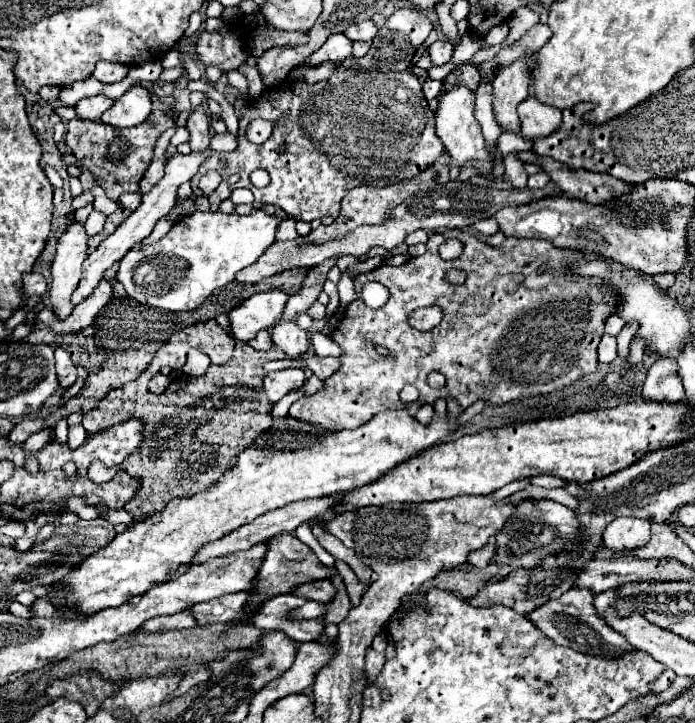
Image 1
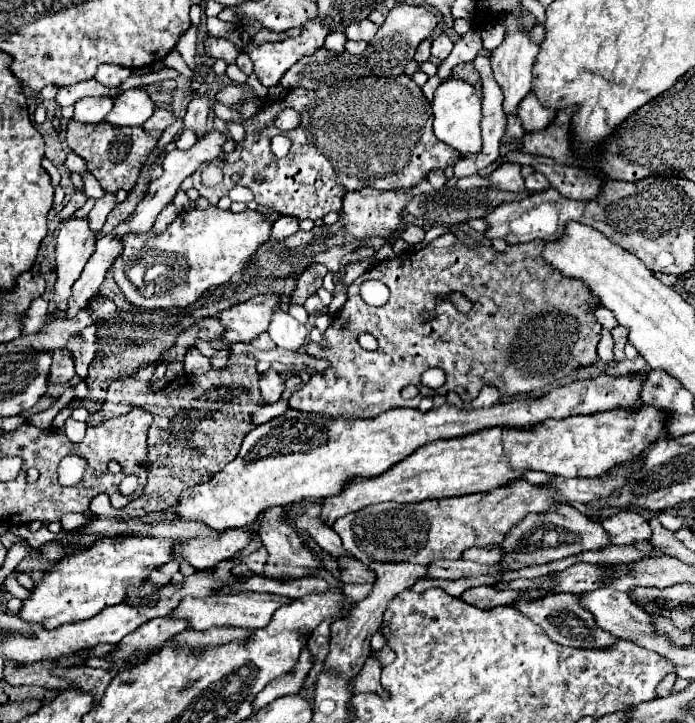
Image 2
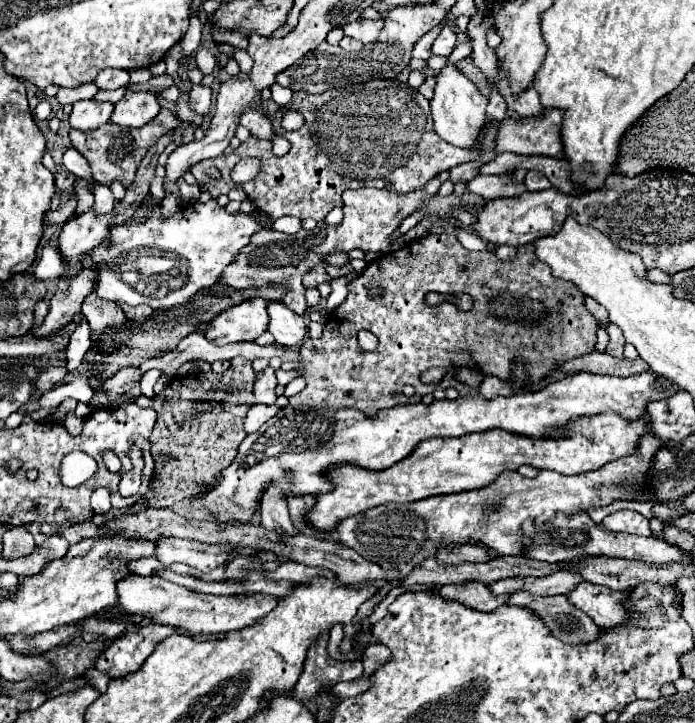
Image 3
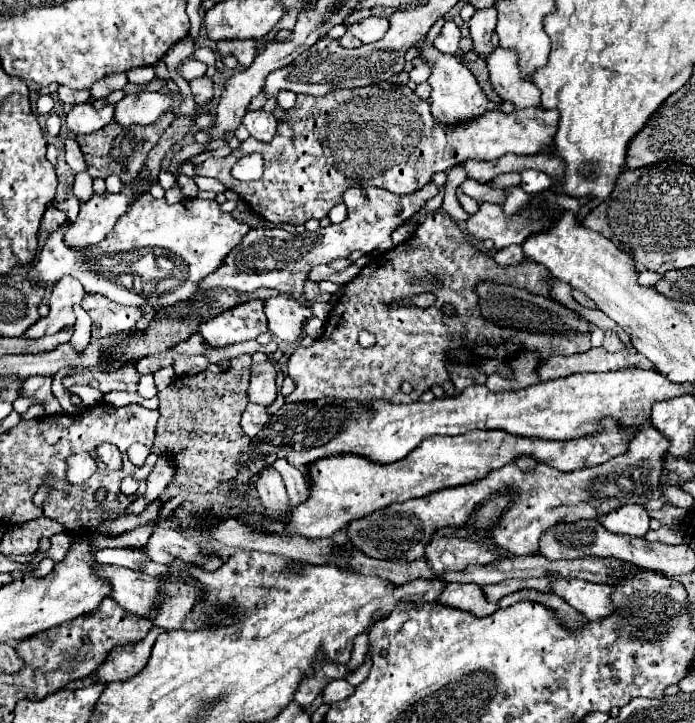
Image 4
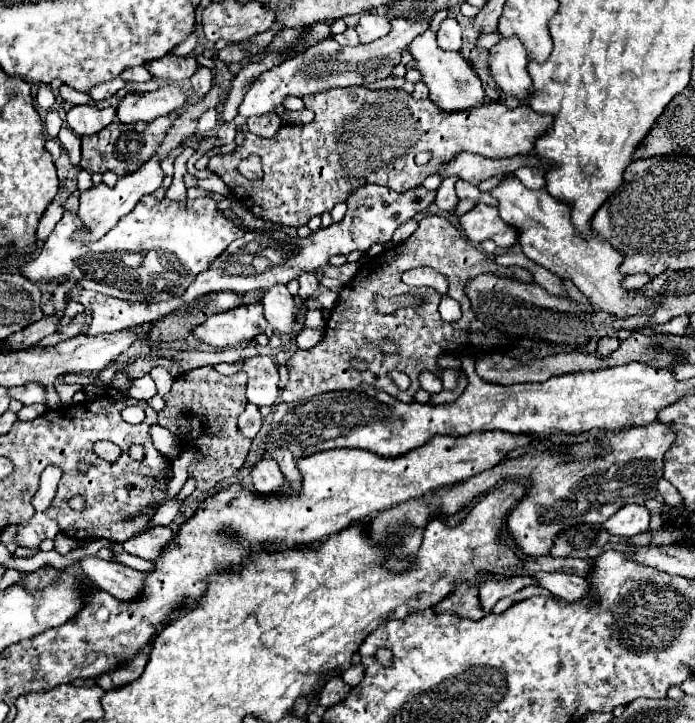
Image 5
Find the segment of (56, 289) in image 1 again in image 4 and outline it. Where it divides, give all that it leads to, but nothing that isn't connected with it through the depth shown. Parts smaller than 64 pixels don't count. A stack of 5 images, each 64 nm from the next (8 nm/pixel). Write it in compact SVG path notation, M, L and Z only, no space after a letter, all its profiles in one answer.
M140 180L126 184L120 194L94 196L90 202L80 206L80 214L74 222L68 224L64 232L64 242L70 248L84 248L98 244L114 228L116 220L128 210L128 200L134 190L140 188Z

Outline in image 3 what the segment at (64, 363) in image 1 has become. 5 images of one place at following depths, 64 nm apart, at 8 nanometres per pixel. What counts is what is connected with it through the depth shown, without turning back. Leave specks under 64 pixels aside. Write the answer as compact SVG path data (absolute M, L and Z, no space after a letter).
M60 364L60 366L56 366L56 368L46 368L42 374L40 374L40 378L36 380L36 392L46 392L46 390L50 390L54 384L60 384L66 376L68 376L70 372L68 372L68 368L66 368L66 364Z

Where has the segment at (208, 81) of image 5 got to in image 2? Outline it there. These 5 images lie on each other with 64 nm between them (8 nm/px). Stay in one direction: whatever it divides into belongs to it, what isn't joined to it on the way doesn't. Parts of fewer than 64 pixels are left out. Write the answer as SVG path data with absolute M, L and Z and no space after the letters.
M192 96L184 116L184 126L196 134L196 140L202 140L208 134L208 128L206 128L208 112L210 112L208 96Z

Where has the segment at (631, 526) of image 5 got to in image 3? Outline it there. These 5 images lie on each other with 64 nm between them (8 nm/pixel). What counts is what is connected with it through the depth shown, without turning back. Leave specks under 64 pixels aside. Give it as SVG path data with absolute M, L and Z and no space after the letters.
M620 510L616 514L610 514L602 520L602 524L612 532L634 534L634 536L652 536L648 518L644 518L642 514L632 512L632 510Z

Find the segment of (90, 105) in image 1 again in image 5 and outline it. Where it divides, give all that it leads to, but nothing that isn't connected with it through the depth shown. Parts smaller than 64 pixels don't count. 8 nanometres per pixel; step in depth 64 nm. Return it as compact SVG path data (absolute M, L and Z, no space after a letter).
M90 104L74 106L70 112L66 112L66 124L74 130L78 136L96 134L102 128L106 128L110 122L114 122L116 110L114 108L94 108Z

